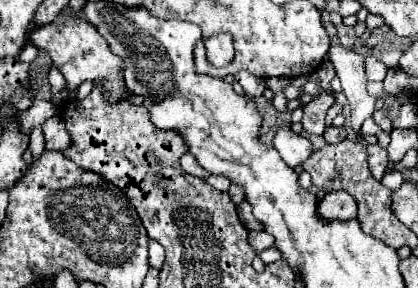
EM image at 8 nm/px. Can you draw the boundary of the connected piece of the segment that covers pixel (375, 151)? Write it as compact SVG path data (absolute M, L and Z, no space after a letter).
M367 144L367 150L369 150L369 170L375 176L375 180L381 180L383 174L389 170L387 150L381 148L379 144Z

